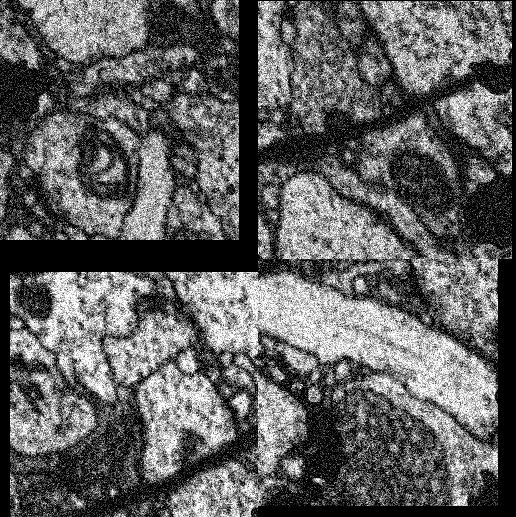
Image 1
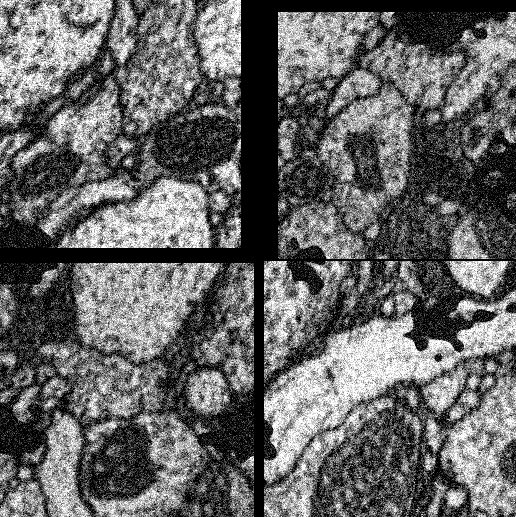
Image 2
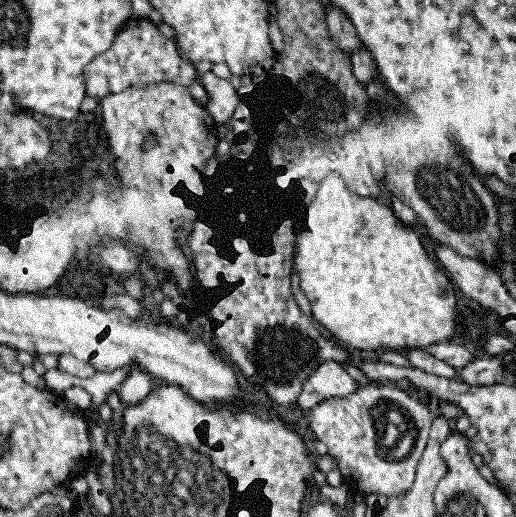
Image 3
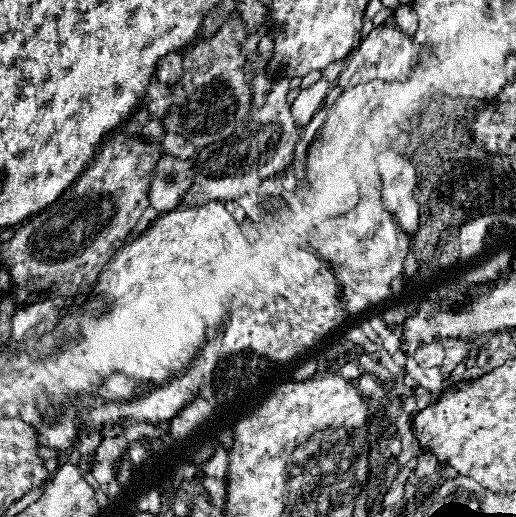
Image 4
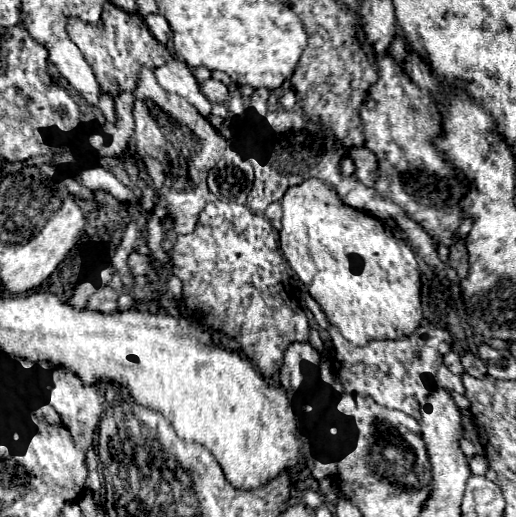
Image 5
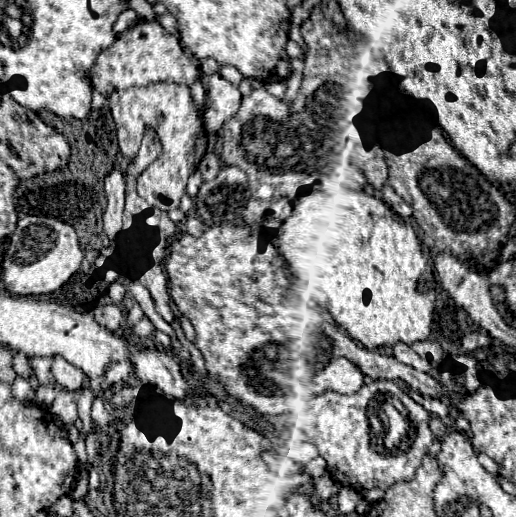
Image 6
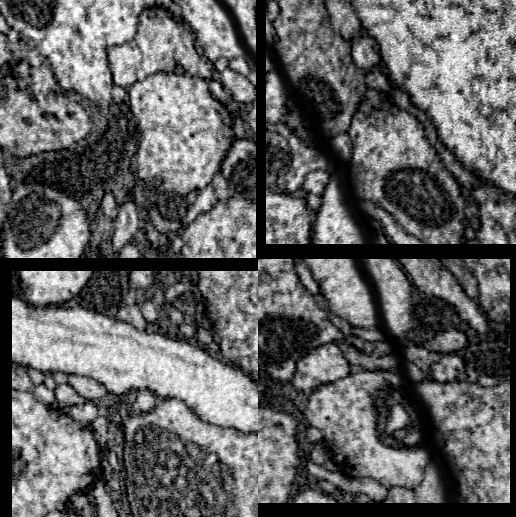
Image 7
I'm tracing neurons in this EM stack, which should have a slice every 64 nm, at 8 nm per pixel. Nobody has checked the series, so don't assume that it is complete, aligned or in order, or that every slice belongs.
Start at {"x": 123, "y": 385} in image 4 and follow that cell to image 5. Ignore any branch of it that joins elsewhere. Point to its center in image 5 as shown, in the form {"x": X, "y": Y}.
{"x": 445, "y": 378}

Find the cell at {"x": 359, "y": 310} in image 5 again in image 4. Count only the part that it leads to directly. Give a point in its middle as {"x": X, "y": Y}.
{"x": 159, "y": 301}

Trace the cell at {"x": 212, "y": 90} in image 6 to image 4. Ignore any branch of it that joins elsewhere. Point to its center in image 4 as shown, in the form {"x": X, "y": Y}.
{"x": 306, "y": 104}

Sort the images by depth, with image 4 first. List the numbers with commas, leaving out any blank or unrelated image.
4, 6, 3, 7, 1, 2, 5

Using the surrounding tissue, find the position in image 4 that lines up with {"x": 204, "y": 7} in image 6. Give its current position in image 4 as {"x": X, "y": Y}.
{"x": 342, "y": 10}

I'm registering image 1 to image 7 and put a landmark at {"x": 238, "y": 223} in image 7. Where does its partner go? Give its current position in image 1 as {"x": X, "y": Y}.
{"x": 225, "y": 482}

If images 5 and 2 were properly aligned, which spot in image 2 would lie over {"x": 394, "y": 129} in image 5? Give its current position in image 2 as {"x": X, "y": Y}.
{"x": 97, "y": 124}

